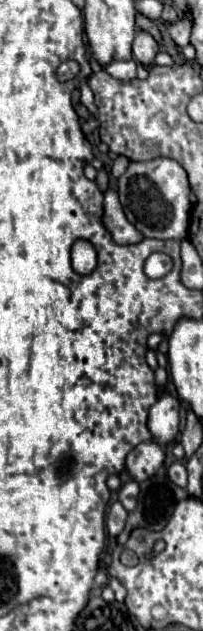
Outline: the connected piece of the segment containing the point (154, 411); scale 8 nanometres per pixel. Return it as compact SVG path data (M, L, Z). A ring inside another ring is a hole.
M169 393L159 397L159 401L149 409L147 427L157 439L161 439L161 445L175 441L179 431L179 399Z

